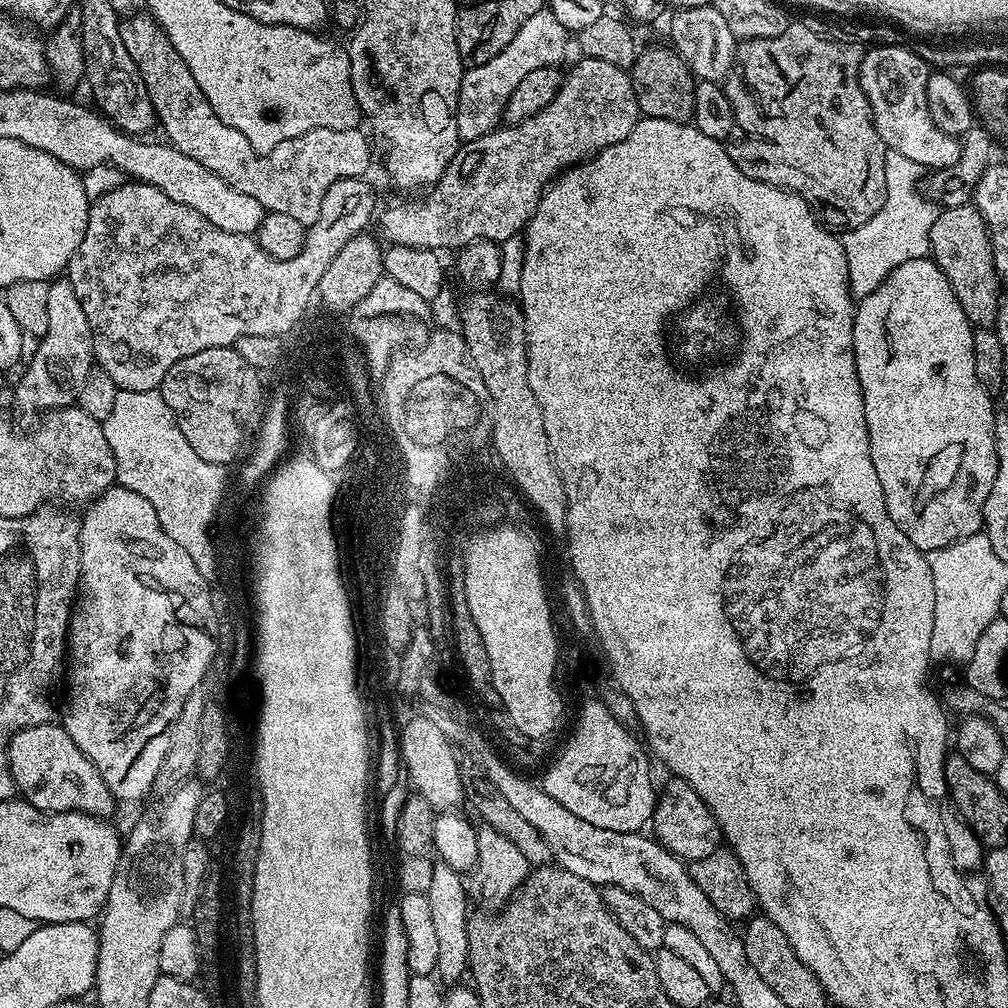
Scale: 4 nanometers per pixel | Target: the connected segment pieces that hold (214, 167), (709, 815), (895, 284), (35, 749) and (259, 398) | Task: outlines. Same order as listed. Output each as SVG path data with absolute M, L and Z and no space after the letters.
M133 14L120 20L120 33L122 43L130 58L134 58L134 66L142 73L142 82L146 82L146 90L152 99L152 108L156 112L159 127L164 127L167 143L178 149L186 158L194 158L201 166L206 166L210 174L218 174L222 182L234 186L234 190L242 190L242 194L250 194L254 202L258 202L268 212L290 214L290 218L298 218L305 226L318 222L318 214L322 210L322 198L326 198L326 190L334 186L334 182L363 177L364 171L372 164L372 148L363 136L360 128L350 130L330 130L319 128L310 130L306 134L298 134L298 138L286 138L286 142L278 142L274 150L269 152L256 152L250 142L246 142L246 134L234 130L234 126L226 126L222 118L214 114L210 102L198 90L198 82L190 74L190 68L174 50L174 46L166 38L164 29L157 24L156 19L150 14Z
M680 776L668 778L664 789L659 789L656 807L652 810L650 828L653 828L651 831L657 844L685 862L707 858L722 847L720 827L710 806L706 806L706 802L698 798L698 790L694 790L694 786L690 786L690 782Z
M930 258L902 262L885 278L882 286L878 286L878 290L874 290L874 294L863 297L854 308L852 349L856 359L858 382L862 390L862 402L866 410L870 458L874 462L874 470L878 470L878 482L882 482L882 494L886 498L886 510L890 510L890 518L894 518L898 530L902 530L902 534L906 534L906 538L910 538L914 547L925 554L951 544L957 544L959 540L965 540L967 536L981 531L984 523L984 503L986 498L990 498L990 490L994 486L998 474L998 450L994 434L997 409L992 408L993 397L976 377L974 346L972 345L973 331L974 326L966 318L946 274L942 274L940 267Z
M59 723L39 724L15 733L8 744L8 765L19 795L43 812L85 812L108 818L118 807L94 762L78 750L74 738Z
M235 347L211 348L174 362L174 366L166 370L166 378L160 383L158 390L166 406L170 406L182 434L186 434L186 442L190 442L194 454L198 454L198 458L203 458L205 462L229 466L228 464L235 465L241 459L242 453L260 430L266 407L266 393L264 394L260 380L261 373L250 366L250 362L246 362L246 358L242 358Z

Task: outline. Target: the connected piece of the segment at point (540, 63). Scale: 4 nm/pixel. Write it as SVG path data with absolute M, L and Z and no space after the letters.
M542 10L526 18L518 34L514 34L514 38L510 38L504 49L494 54L494 58L490 58L490 62L471 65L460 83L456 125L461 141L484 136L497 127L498 121L504 115L504 107L510 102L510 94L518 90L522 78L526 78L526 74L531 74L533 70L559 65L559 60L568 48L568 40L570 33L564 29L562 22L558 22L552 12Z

